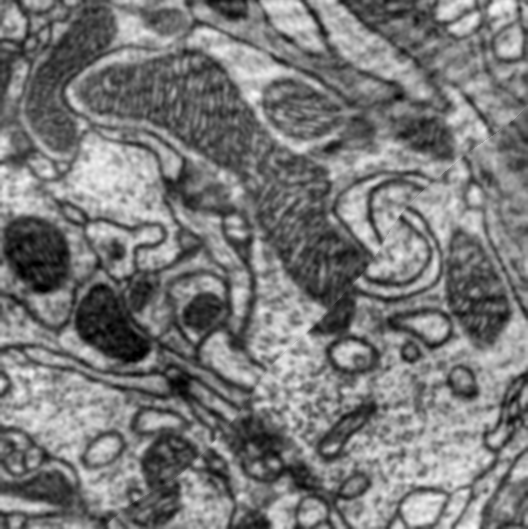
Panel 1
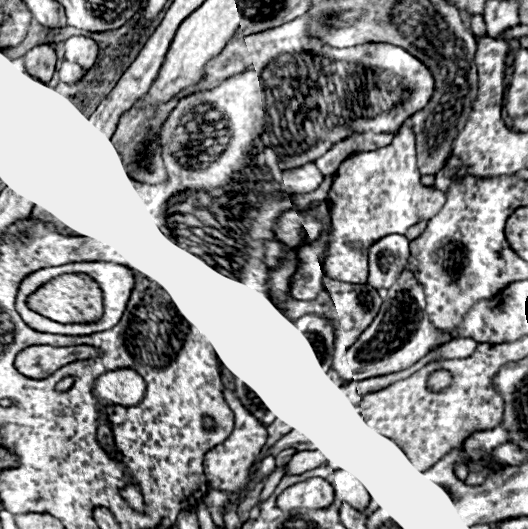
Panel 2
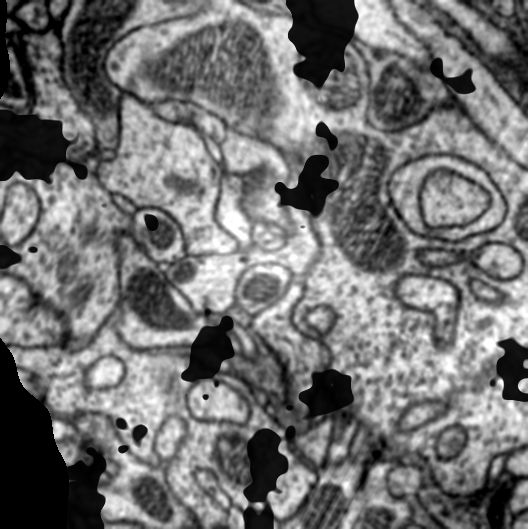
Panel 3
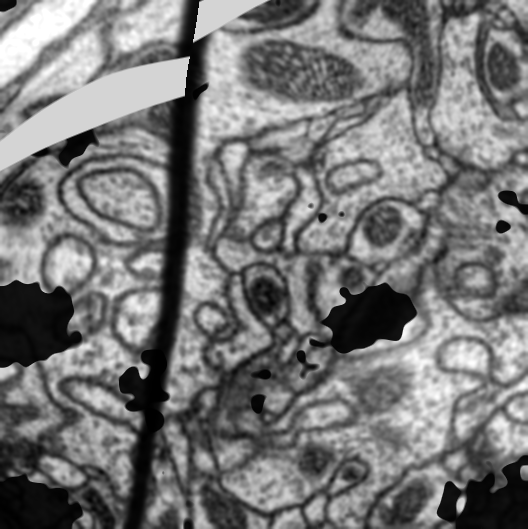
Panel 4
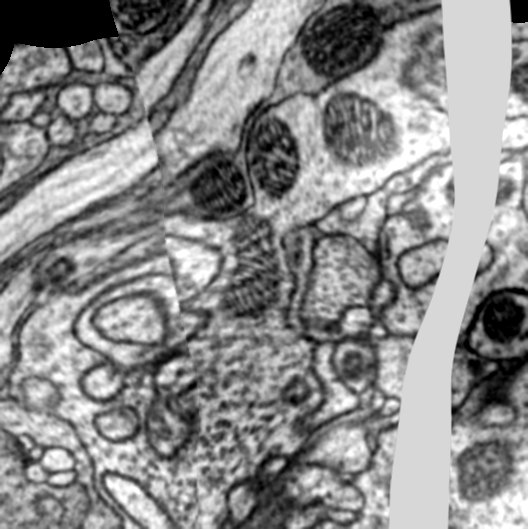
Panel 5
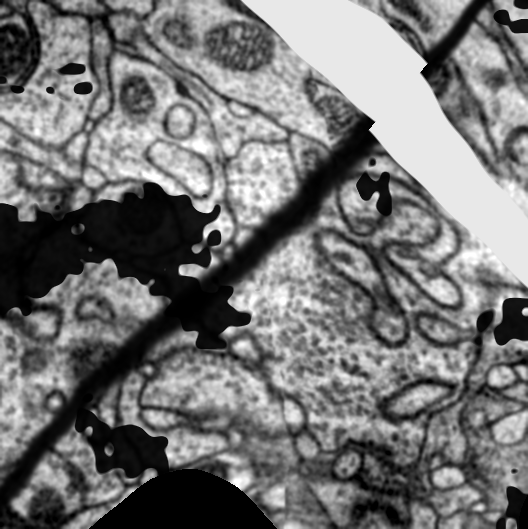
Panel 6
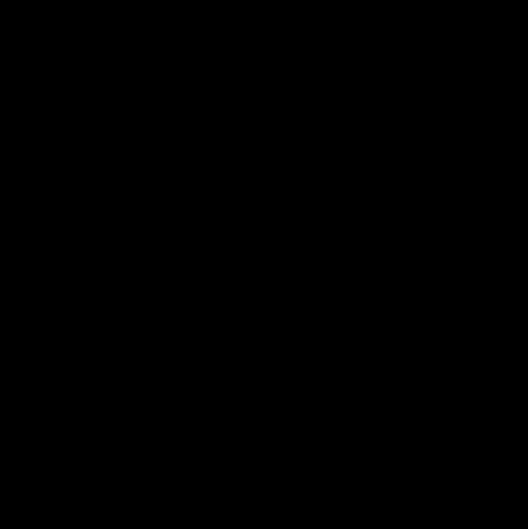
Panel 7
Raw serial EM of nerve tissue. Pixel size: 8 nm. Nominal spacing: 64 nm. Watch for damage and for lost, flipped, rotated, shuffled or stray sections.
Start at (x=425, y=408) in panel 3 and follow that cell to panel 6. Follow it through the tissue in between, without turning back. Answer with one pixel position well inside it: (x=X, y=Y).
(x=410, y=401)

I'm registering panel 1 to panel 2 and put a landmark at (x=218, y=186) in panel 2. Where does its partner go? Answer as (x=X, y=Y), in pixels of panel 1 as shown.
(x=274, y=152)

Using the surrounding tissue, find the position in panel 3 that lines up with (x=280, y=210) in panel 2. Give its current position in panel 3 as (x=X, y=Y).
(x=275, y=154)

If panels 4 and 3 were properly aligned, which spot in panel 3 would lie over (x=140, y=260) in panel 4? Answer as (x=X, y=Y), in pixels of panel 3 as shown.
(x=438, y=254)

